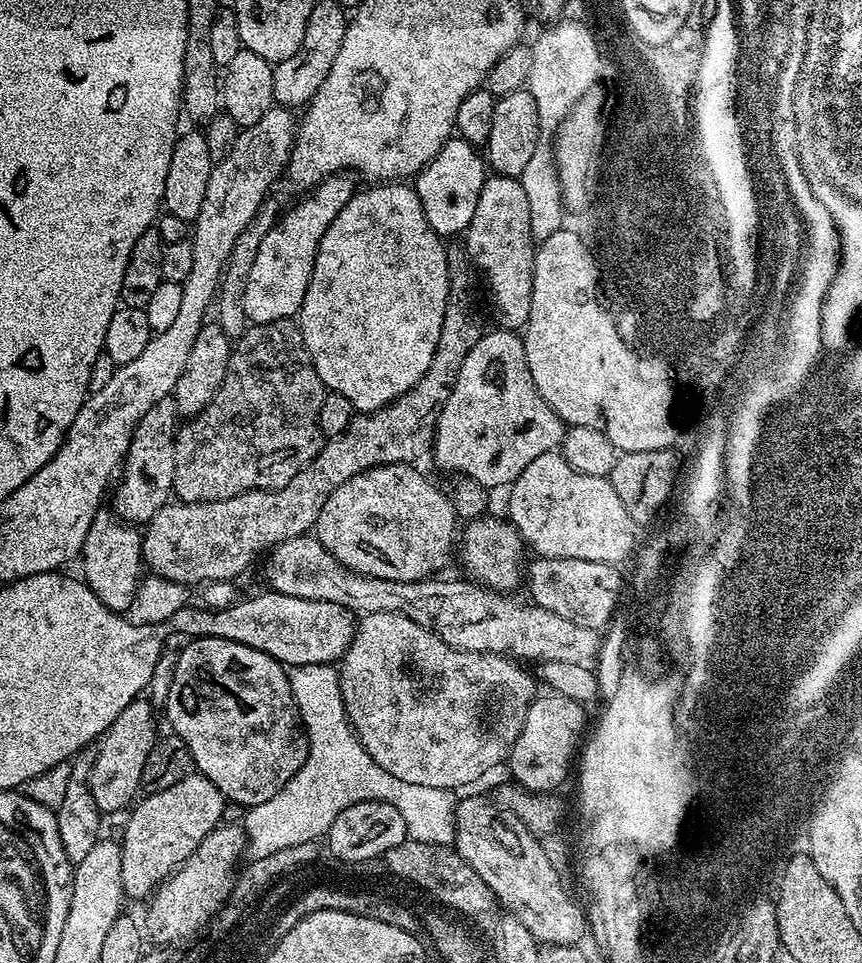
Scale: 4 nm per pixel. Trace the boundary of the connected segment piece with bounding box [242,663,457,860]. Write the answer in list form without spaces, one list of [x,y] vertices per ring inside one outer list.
[[[331,663],[298,665],[287,669],[288,685],[302,727],[308,738],[306,762],[266,802],[258,802],[247,809],[242,819],[246,856],[248,860],[267,858],[286,846],[302,842],[316,842],[327,837],[330,826],[346,806],[377,800],[386,802],[406,818],[408,839],[431,844],[451,845],[456,839],[456,801],[451,788],[418,786],[394,778],[362,746],[356,730],[348,720],[344,699],[340,693],[340,673]]]

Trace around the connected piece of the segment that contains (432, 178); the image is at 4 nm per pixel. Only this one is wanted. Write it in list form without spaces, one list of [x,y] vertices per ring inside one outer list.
[[[453,138],[415,177],[414,187],[422,202],[422,210],[430,222],[430,226],[436,231],[436,235],[441,238],[456,236],[459,232],[460,235],[467,233],[470,222],[474,218],[474,210],[478,210],[478,198],[482,194],[482,186],[486,179],[486,160],[481,153],[479,156],[476,152],[479,152],[477,145],[467,144],[465,140]]]

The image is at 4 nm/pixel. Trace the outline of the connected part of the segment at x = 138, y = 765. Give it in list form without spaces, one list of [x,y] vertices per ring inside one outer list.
[[[147,699],[132,700],[99,741],[96,761],[88,775],[88,789],[101,813],[122,811],[137,799],[136,791],[140,792],[142,788],[142,766],[158,737],[154,713],[156,712]]]

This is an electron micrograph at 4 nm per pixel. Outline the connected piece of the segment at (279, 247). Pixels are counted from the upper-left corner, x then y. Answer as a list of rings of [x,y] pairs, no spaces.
[[[337,174],[320,181],[305,195],[308,197],[301,204],[294,205],[289,212],[287,209],[270,234],[262,238],[262,246],[258,246],[258,258],[254,258],[254,266],[250,266],[250,274],[244,279],[244,309],[252,324],[299,317],[322,234],[326,234],[330,222],[338,218],[338,210],[342,210],[342,206],[346,206],[354,195],[351,178],[348,174]]]

